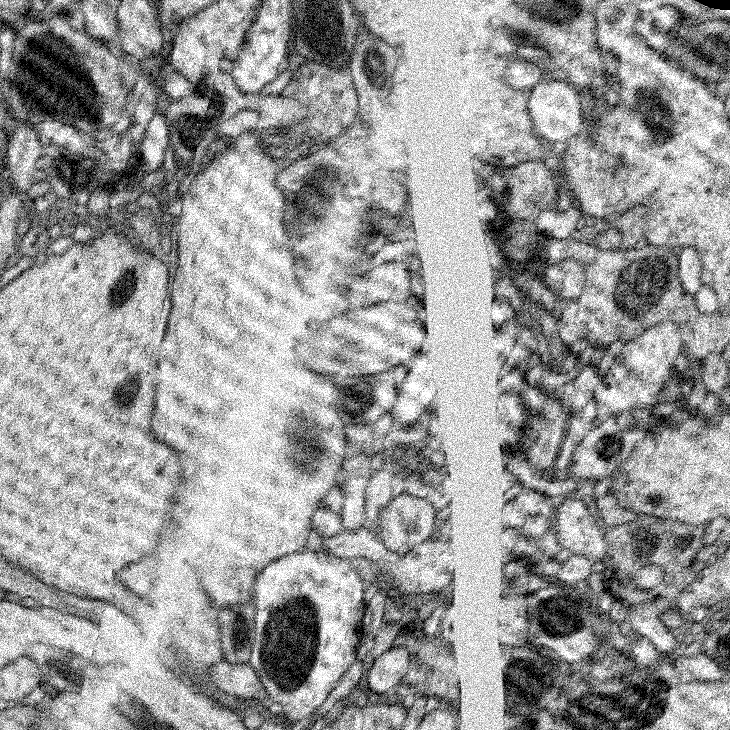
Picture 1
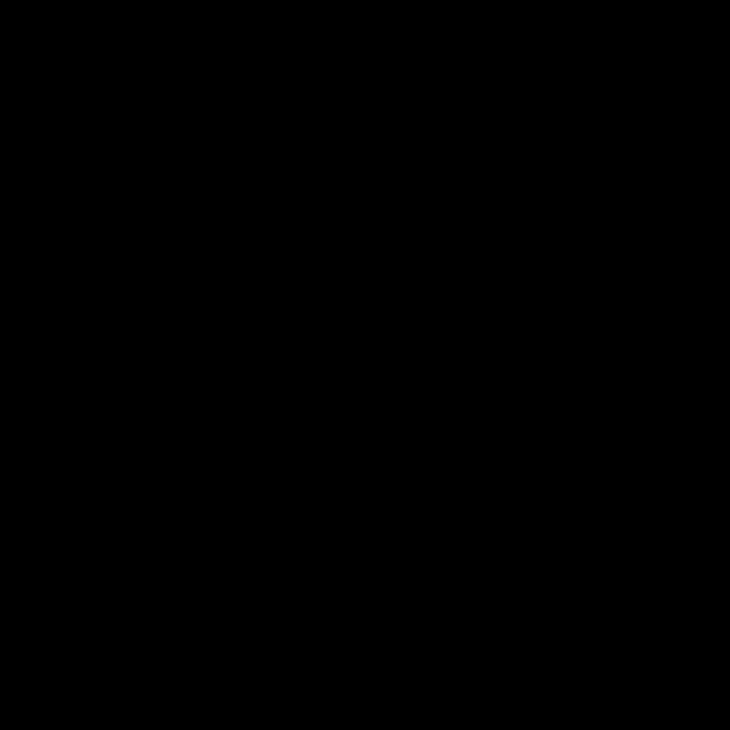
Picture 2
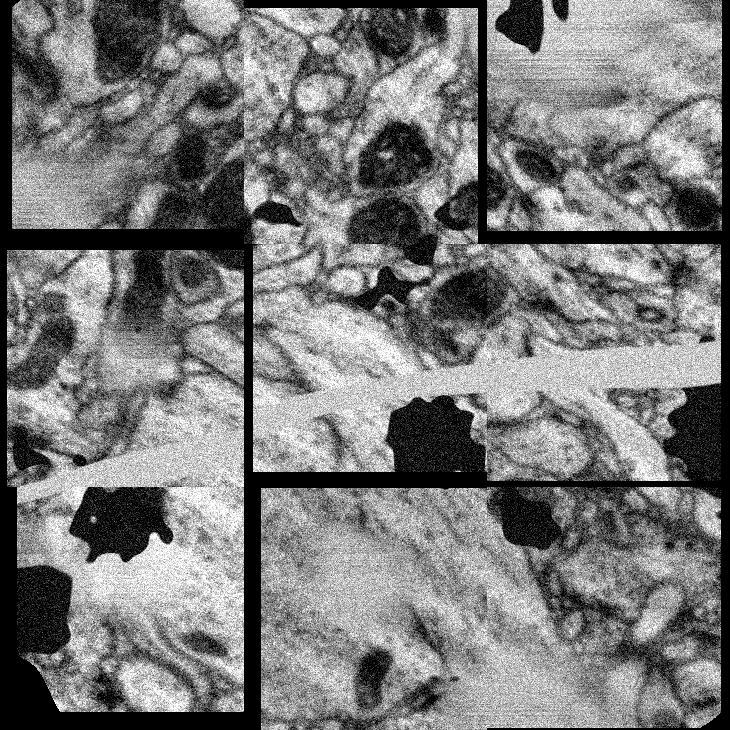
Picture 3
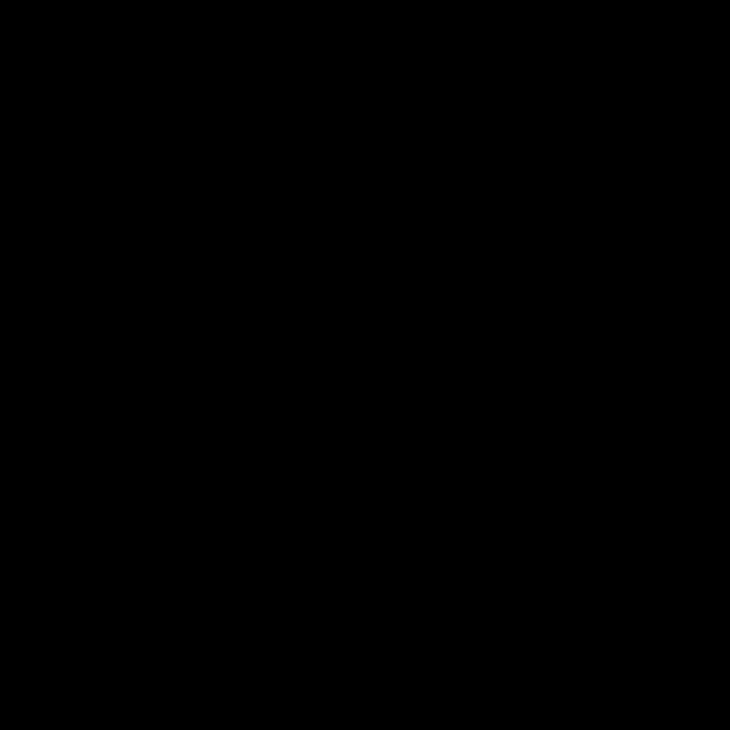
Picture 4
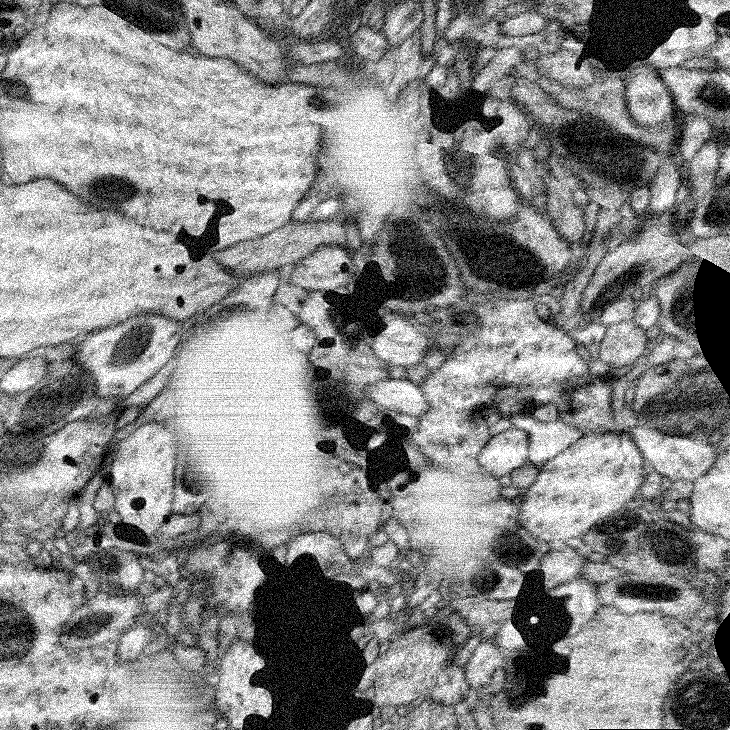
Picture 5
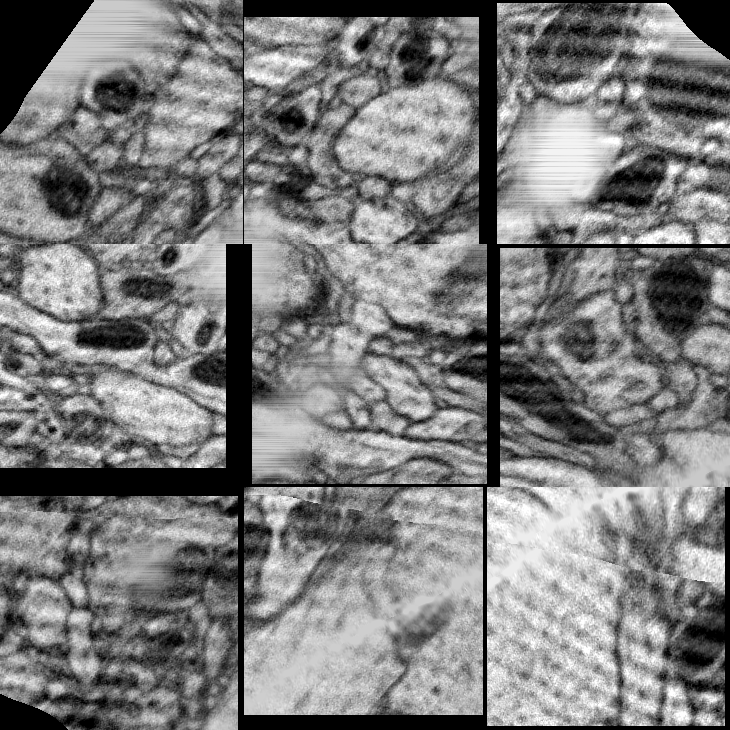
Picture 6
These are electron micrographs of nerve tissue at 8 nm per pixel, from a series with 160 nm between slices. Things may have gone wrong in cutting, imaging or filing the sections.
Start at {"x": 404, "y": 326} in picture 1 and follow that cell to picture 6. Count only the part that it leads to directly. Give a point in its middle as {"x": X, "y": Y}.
{"x": 150, "y": 413}

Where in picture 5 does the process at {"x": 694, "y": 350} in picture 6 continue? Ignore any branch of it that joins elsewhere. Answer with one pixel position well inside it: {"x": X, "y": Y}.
{"x": 568, "y": 68}

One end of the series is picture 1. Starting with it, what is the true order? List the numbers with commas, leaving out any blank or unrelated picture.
1, 3, 5, 6

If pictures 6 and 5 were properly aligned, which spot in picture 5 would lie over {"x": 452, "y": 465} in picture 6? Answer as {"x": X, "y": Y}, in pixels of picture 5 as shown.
{"x": 270, "y": 238}

